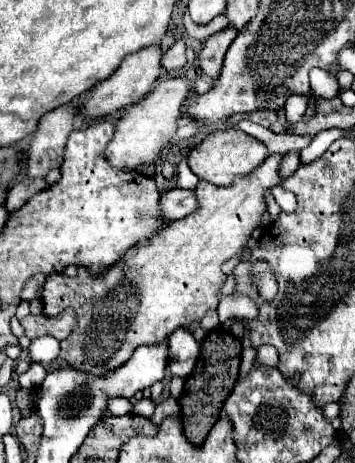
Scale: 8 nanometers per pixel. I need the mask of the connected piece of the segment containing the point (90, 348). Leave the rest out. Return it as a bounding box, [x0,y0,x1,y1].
[42,154,284,376]

